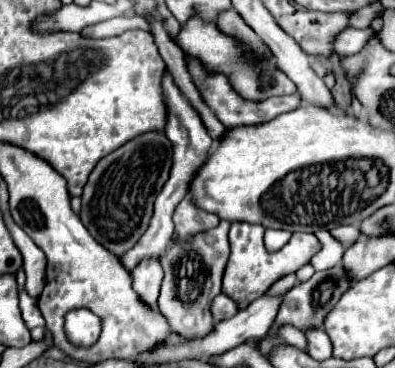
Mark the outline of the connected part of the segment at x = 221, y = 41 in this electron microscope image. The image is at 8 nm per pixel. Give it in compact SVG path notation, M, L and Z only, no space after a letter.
M190 19L178 33L176 37L176 45L182 47L182 51L186 51L188 55L194 55L198 57L208 69L212 67L212 71L220 71L220 73L226 73L234 85L234 89L240 91L240 95L248 97L248 99L268 99L268 97L274 97L274 95L294 95L296 93L296 87L294 83L278 69L262 69L258 71L258 67L254 69L254 65L246 65L244 61L250 61L242 47L238 47L238 43L234 43L232 37L226 37L224 33L220 33L218 37L218 29L214 23L204 23L200 19Z

